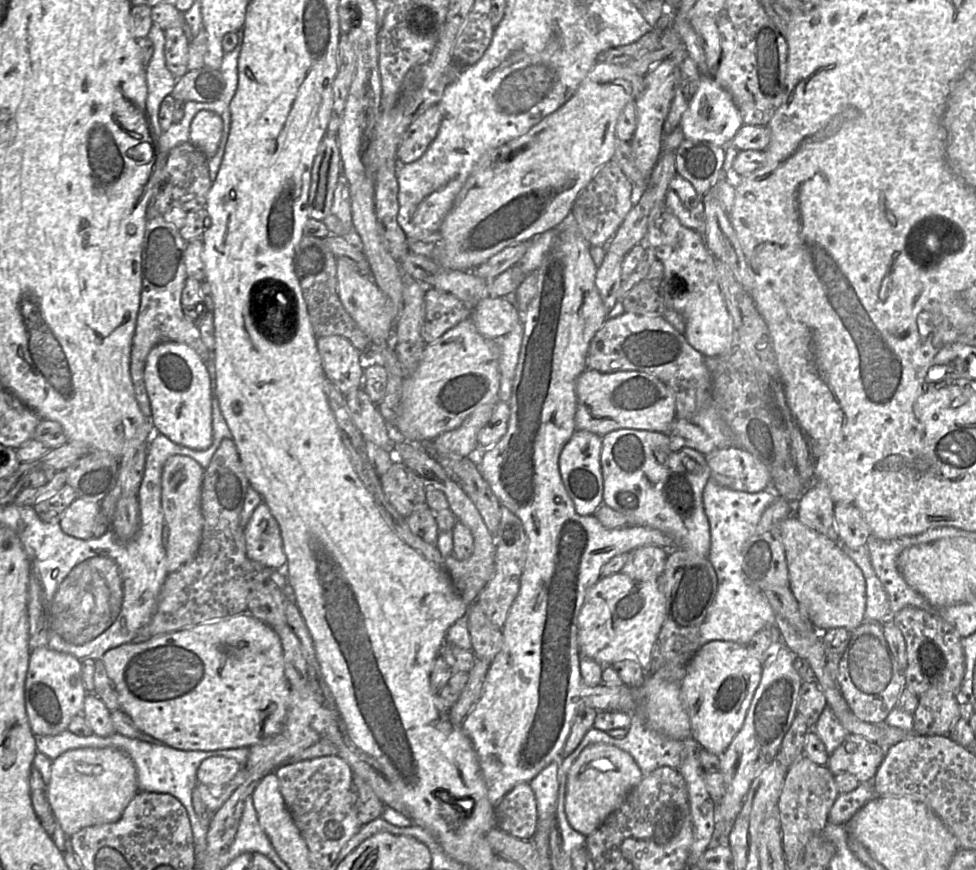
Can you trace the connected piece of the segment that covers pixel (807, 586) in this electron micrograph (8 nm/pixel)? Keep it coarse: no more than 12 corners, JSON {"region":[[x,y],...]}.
{"region":[[781,526],[789,589],[816,630],[865,621],[866,582],[839,543]]}

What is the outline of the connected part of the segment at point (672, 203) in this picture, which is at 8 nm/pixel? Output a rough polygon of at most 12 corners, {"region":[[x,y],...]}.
{"region":[[678,174],[665,207],[684,227],[704,236],[702,197]]}

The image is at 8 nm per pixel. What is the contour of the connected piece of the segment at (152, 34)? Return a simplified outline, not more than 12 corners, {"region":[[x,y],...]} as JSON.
{"region":[[153,23],[146,66],[146,111],[158,138],[163,99],[177,78],[166,66],[165,31]]}

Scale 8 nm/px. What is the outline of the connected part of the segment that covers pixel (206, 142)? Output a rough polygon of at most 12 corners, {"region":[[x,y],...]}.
{"region":[[201,110],[190,124],[190,141],[206,158],[215,155],[223,121]]}

